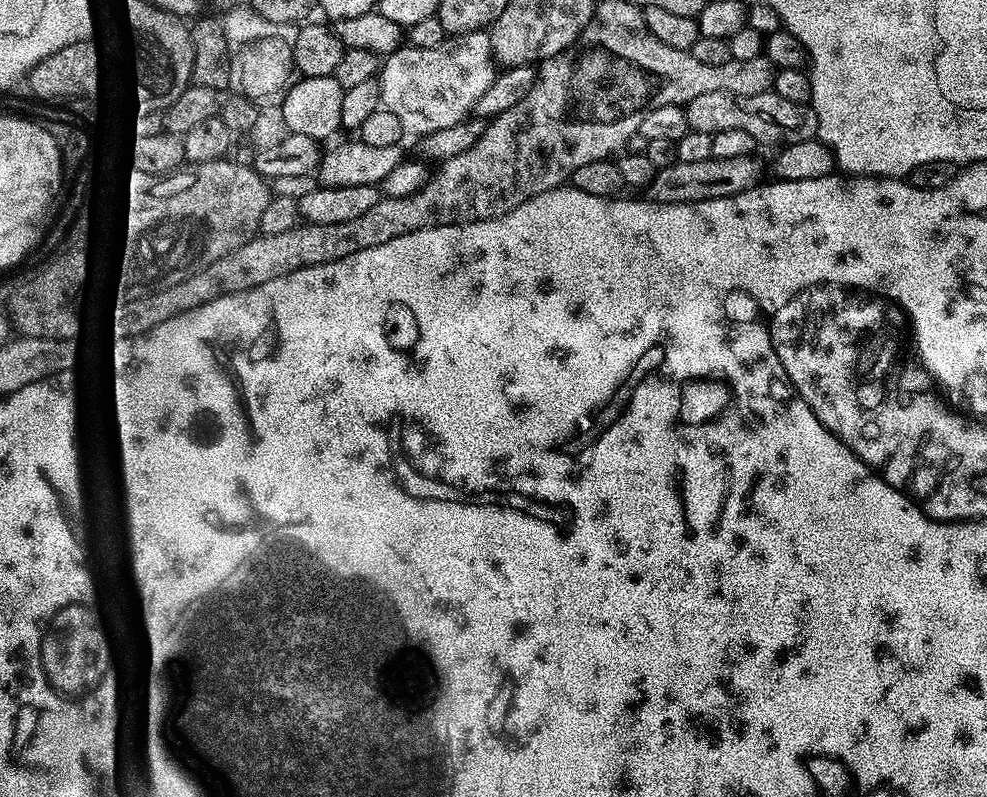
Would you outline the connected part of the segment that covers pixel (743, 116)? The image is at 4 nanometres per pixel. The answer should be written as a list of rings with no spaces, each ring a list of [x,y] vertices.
[[[714,90],[714,94],[698,94],[684,108],[689,129],[693,132],[717,132],[718,130],[746,130],[746,134],[754,134],[757,145],[797,144],[806,142],[816,136],[818,118],[811,103],[799,104],[782,98],[773,90],[762,94],[739,96],[722,90]]]

